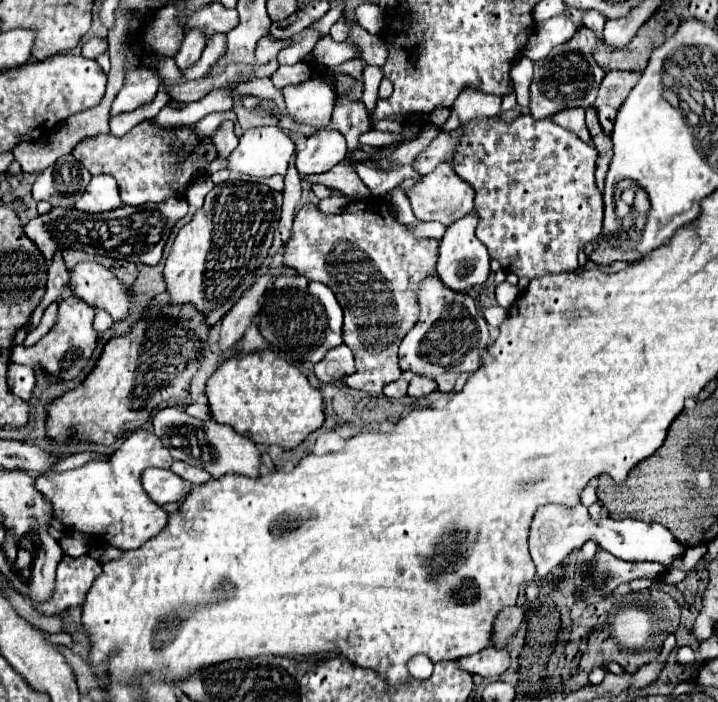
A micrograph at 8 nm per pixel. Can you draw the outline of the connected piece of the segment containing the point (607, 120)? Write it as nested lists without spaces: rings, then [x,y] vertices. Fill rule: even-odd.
[[[608,71],[606,73],[598,91],[598,99],[594,103],[600,125],[614,125],[618,109],[622,107],[628,93],[638,83],[638,79],[640,79],[638,71]]]

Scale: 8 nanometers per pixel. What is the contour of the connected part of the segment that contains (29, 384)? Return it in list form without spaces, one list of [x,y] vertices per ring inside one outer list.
[[[10,361],[6,375],[8,375],[8,387],[10,387],[10,391],[12,391],[16,397],[28,401],[30,395],[32,395],[34,383],[36,383],[36,377],[34,377],[32,367],[28,367],[28,365],[18,365],[18,363],[12,363],[12,361]]]

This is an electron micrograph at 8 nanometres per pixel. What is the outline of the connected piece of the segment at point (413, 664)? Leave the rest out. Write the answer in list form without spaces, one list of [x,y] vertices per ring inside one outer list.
[[[414,655],[408,661],[408,671],[414,679],[428,679],[432,675],[432,669],[434,669],[434,663],[426,655]]]

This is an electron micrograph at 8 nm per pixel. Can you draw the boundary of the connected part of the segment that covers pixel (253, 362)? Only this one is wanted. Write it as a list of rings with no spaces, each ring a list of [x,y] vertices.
[[[270,349],[250,355],[238,353],[224,361],[206,381],[206,397],[218,423],[230,425],[236,433],[250,437],[256,445],[294,449],[324,423],[320,391],[308,383],[304,373]]]

